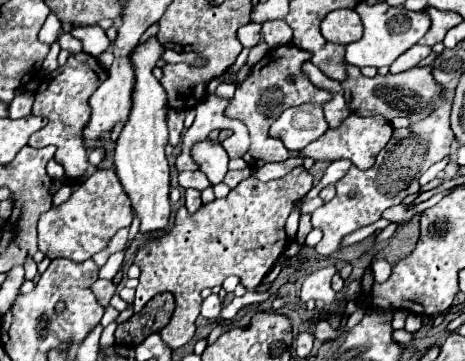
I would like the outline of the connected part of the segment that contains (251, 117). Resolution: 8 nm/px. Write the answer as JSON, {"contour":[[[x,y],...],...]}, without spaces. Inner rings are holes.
{"contour":[[[284,45],[284,47],[270,49],[266,53],[266,57],[252,67],[250,79],[246,79],[244,83],[238,83],[234,99],[226,109],[226,115],[244,121],[250,131],[252,143],[250,143],[250,151],[244,155],[248,165],[254,167],[254,165],[262,165],[262,163],[270,163],[270,161],[286,161],[290,157],[288,149],[280,143],[280,139],[268,135],[268,127],[280,117],[280,113],[284,109],[288,109],[292,105],[302,105],[302,103],[324,103],[330,99],[330,93],[314,87],[310,83],[310,79],[306,75],[302,75],[302,71],[300,71],[302,63],[308,61],[310,57],[312,55],[308,51],[302,51],[296,45]],[[288,75],[294,75],[294,85],[286,83]]]}

